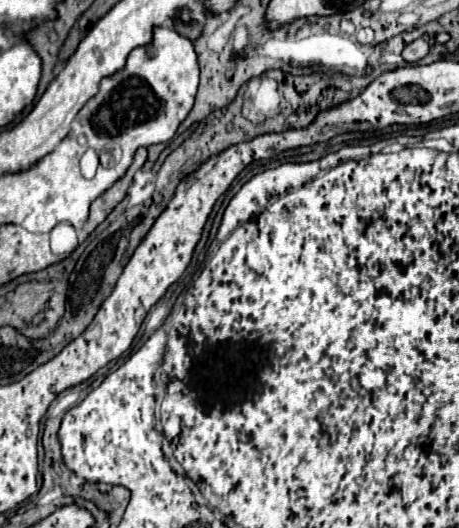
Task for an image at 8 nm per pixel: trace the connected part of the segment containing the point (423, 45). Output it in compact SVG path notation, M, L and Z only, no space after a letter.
M421 37L421 39L415 39L413 43L409 43L409 45L403 49L403 59L409 61L409 63L415 63L415 61L423 59L427 53L429 53L429 43Z

